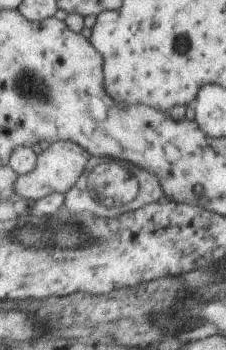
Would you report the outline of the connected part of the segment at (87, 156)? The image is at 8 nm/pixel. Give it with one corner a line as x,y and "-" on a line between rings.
60,142
52,144
47,150
39,155
37,169
30,174
22,175
17,182
17,191
22,198
27,199
43,199
51,193
69,193
79,179
83,177
89,161
91,161
92,152
88,148
81,147
79,143

